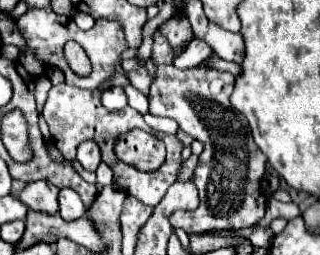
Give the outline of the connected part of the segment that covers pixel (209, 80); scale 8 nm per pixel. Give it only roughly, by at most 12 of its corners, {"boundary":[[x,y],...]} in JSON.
{"boundary":[[153,34],[149,112],[205,144],[185,232],[265,216],[267,156],[229,102],[235,78],[175,68]]}

